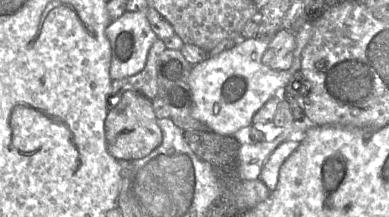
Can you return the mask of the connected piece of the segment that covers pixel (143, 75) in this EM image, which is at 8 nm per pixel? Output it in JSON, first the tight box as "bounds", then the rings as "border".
{"bounds":[108,38,167,109],"border":[[[157,38],[149,49],[145,67],[135,75],[112,80],[111,91],[108,96],[109,109],[116,106],[124,92],[132,90],[153,100],[158,93],[158,62],[160,55],[167,49],[163,40]]]}

